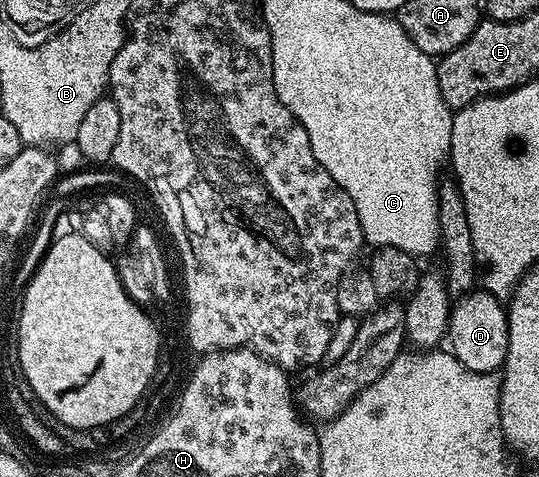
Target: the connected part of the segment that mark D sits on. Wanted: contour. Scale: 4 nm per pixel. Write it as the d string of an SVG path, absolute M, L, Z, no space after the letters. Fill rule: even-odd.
M473 289L455 300L446 336L450 350L466 369L474 373L496 373L508 356L508 313L505 304L483 289Z

